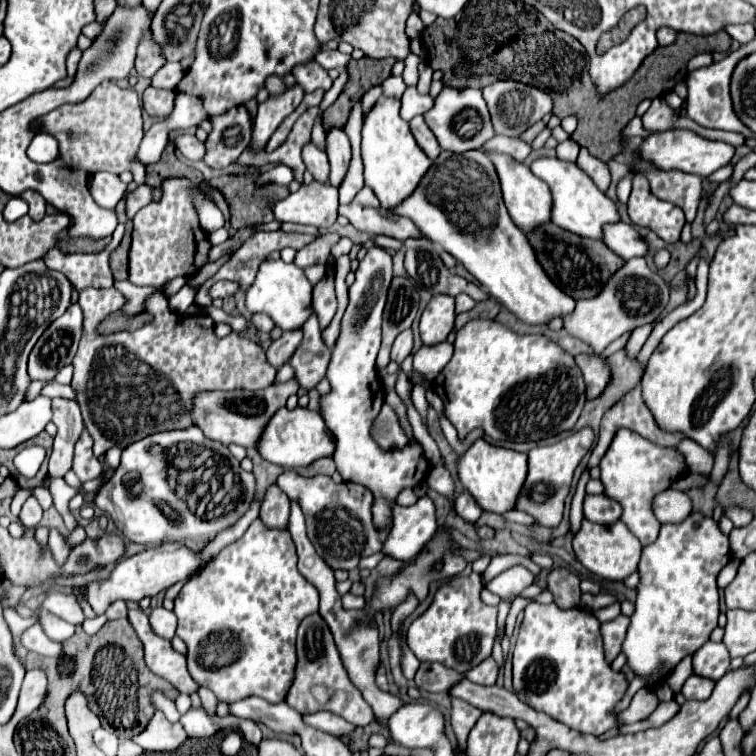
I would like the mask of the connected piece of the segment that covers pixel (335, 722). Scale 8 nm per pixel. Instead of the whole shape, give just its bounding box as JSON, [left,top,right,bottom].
[301,712,355,736]

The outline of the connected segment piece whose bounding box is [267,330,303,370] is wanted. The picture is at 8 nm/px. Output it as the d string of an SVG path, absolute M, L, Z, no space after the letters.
M293 330L293 332L283 332L283 336L279 340L273 340L271 346L267 348L267 362L279 370L295 352L295 348L299 346L303 334L301 330Z

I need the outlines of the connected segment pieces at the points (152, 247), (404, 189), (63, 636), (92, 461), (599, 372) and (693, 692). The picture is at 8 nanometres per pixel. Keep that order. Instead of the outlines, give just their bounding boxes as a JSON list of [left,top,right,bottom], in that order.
[[129,178,213,288],[361,96,433,212],[39,612,75,642],[73,428,103,482],[575,354,609,398],[681,676,715,700]]

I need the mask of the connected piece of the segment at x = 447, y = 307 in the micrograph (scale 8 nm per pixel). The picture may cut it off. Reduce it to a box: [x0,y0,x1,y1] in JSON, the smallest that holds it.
[421,294,455,346]

